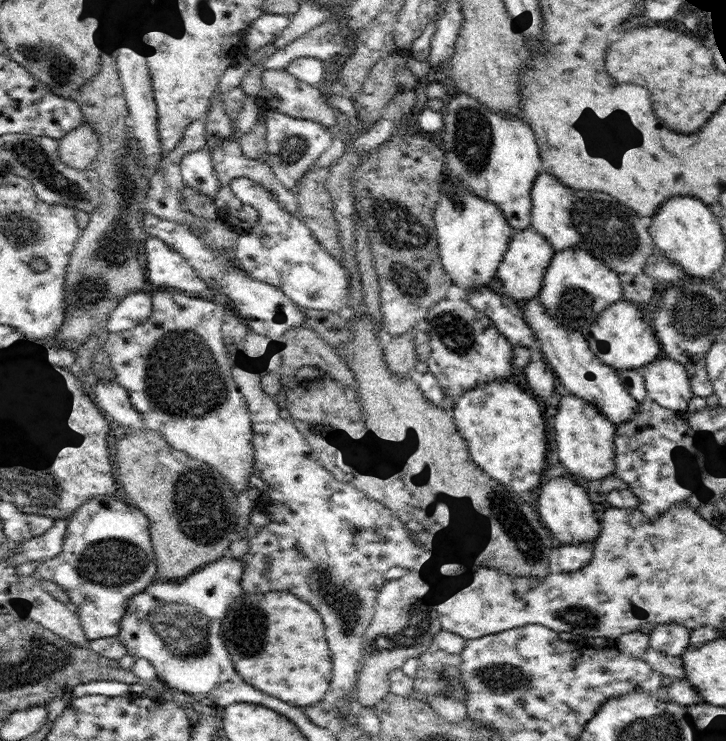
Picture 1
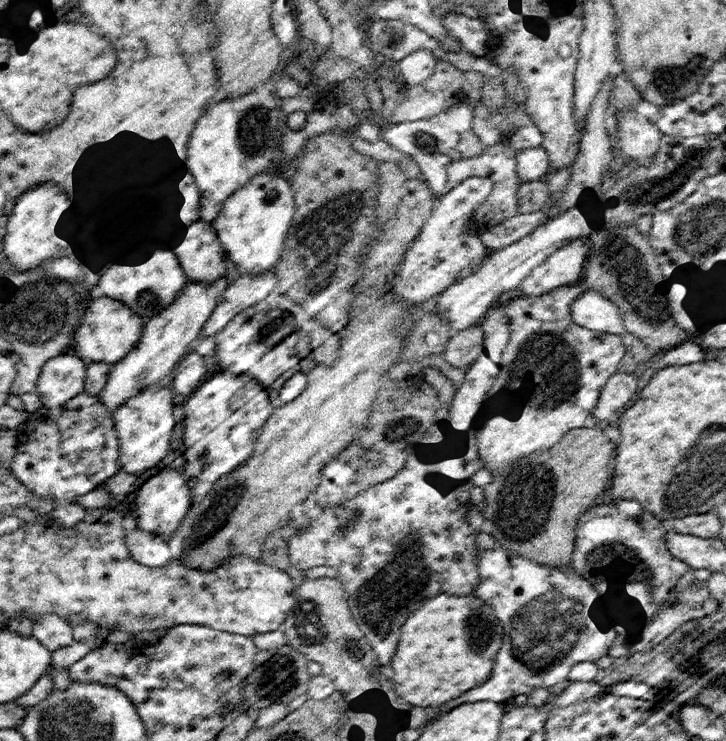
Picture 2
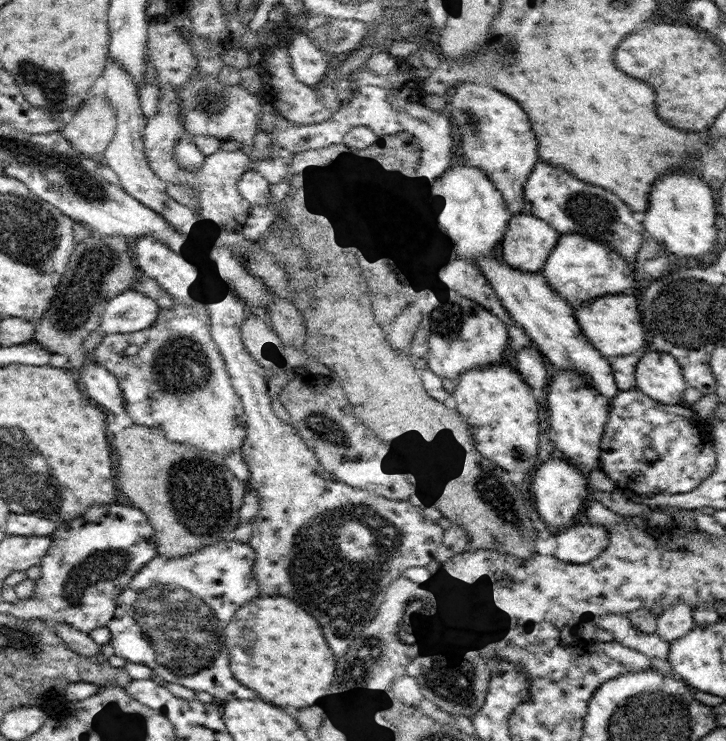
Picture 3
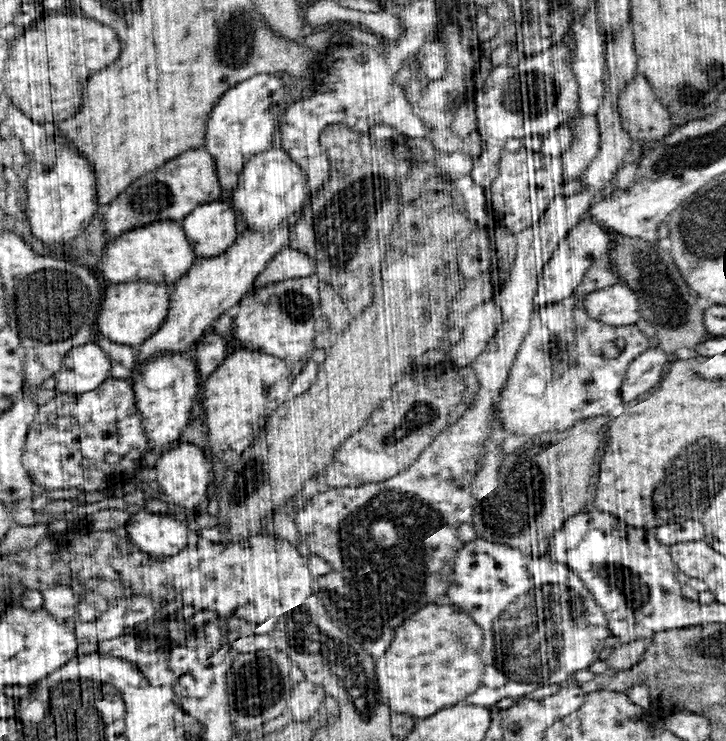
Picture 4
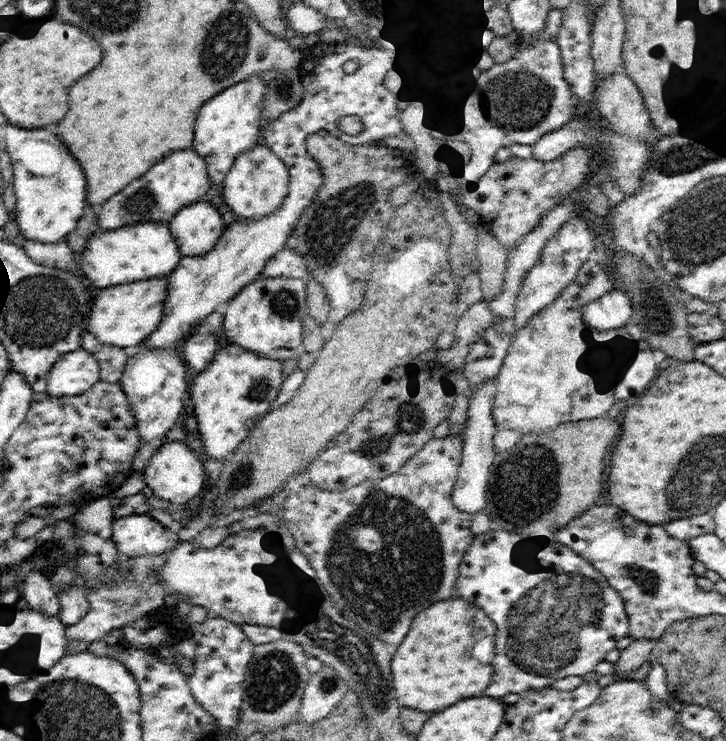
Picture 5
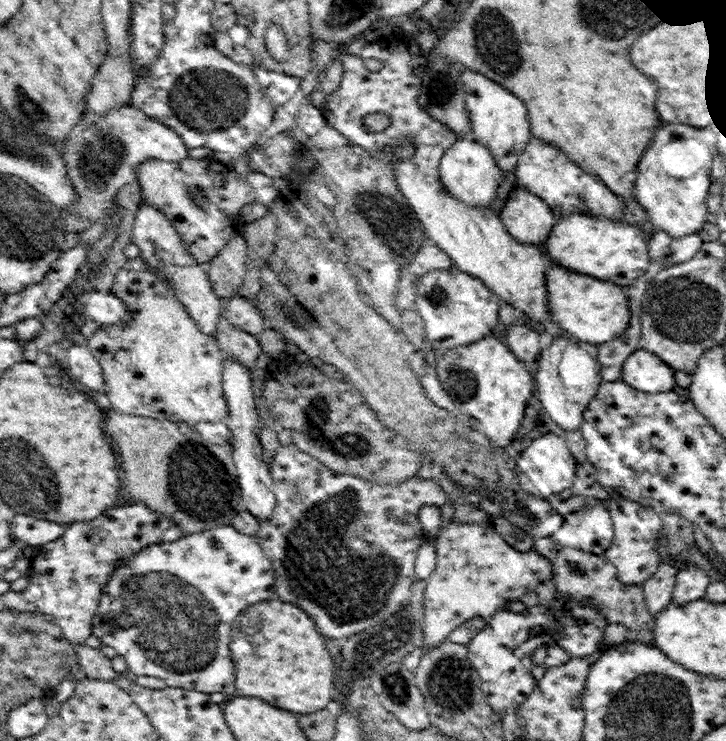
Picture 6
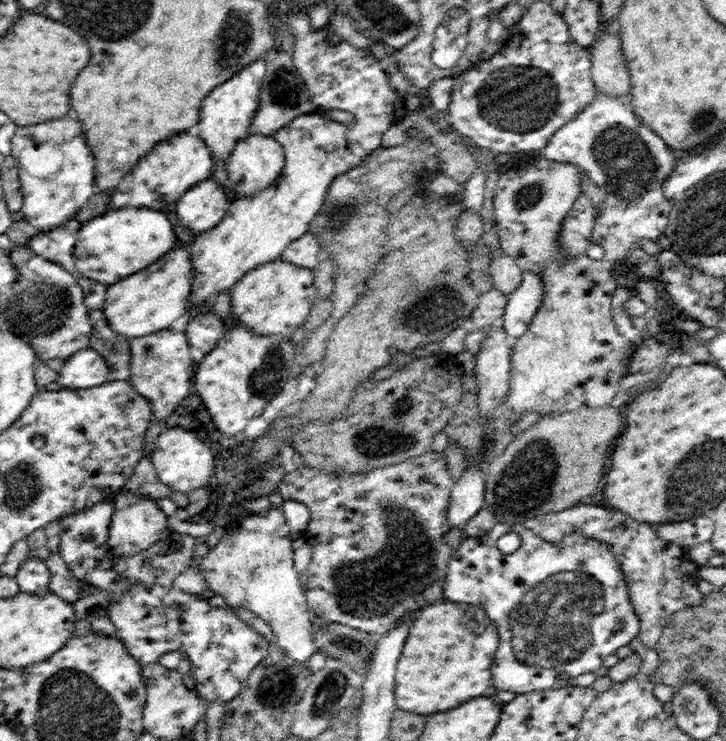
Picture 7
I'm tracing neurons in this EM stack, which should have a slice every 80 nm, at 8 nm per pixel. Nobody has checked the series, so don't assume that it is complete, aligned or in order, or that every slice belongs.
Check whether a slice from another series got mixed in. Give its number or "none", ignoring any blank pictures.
none

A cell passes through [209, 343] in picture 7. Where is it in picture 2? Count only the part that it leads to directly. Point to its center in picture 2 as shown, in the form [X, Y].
[189, 373]

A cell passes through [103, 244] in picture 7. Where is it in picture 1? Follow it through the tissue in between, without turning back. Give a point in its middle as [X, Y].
[576, 288]

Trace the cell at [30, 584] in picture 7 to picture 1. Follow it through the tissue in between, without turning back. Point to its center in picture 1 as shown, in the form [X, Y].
[673, 640]

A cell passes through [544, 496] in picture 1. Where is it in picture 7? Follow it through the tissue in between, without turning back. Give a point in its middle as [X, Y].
[181, 461]

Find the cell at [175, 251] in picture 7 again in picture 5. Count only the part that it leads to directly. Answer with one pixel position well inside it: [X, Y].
[124, 315]

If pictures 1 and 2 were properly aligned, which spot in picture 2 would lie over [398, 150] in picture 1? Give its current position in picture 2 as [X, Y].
[327, 150]

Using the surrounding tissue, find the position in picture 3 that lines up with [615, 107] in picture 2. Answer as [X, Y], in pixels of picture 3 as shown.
[110, 107]

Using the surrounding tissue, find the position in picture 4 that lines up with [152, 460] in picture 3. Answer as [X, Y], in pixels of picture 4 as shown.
[559, 467]

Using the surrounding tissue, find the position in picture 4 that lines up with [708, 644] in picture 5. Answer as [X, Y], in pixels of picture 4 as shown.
[694, 651]

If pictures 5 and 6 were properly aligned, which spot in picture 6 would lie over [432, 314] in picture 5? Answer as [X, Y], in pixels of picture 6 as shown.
[293, 314]

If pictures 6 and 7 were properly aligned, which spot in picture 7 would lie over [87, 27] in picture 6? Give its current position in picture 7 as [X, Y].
[638, 27]

